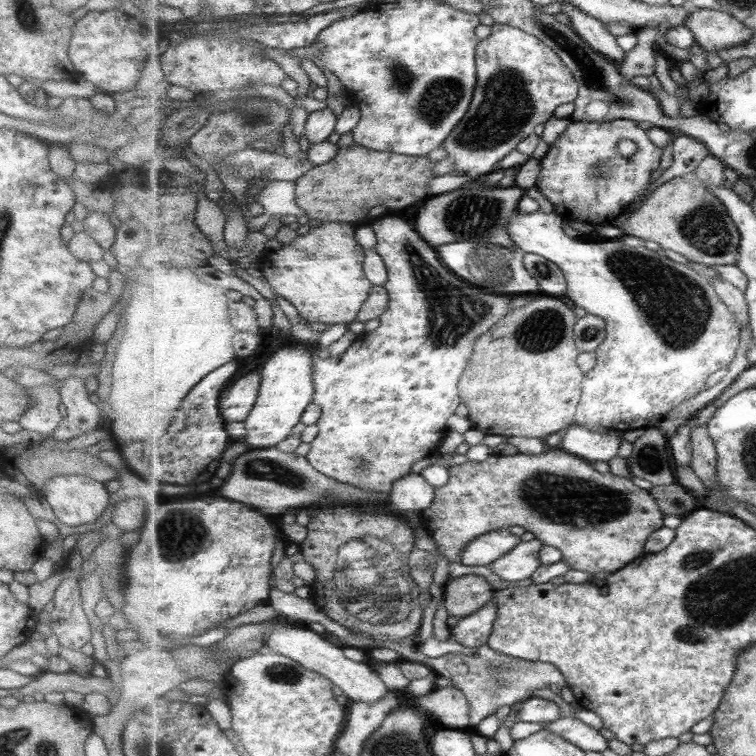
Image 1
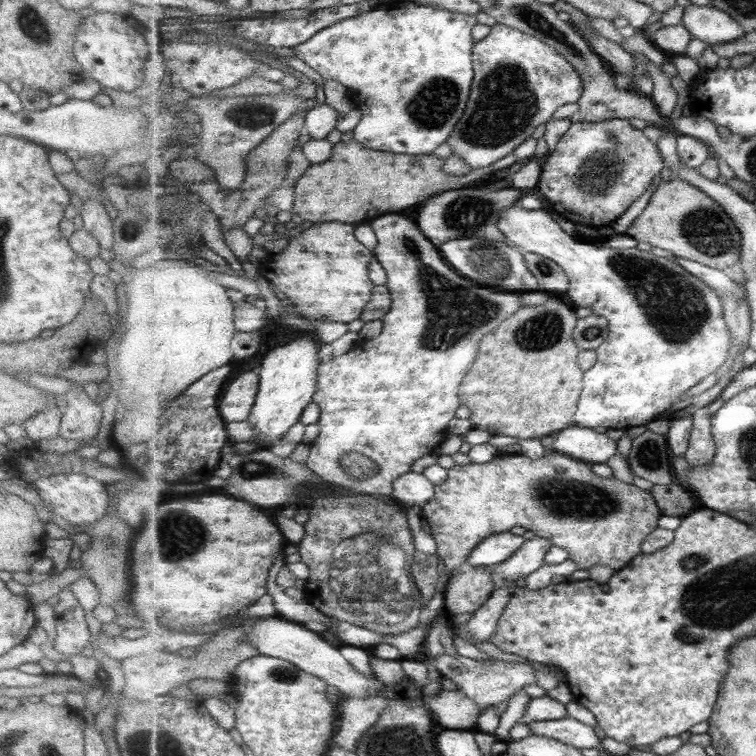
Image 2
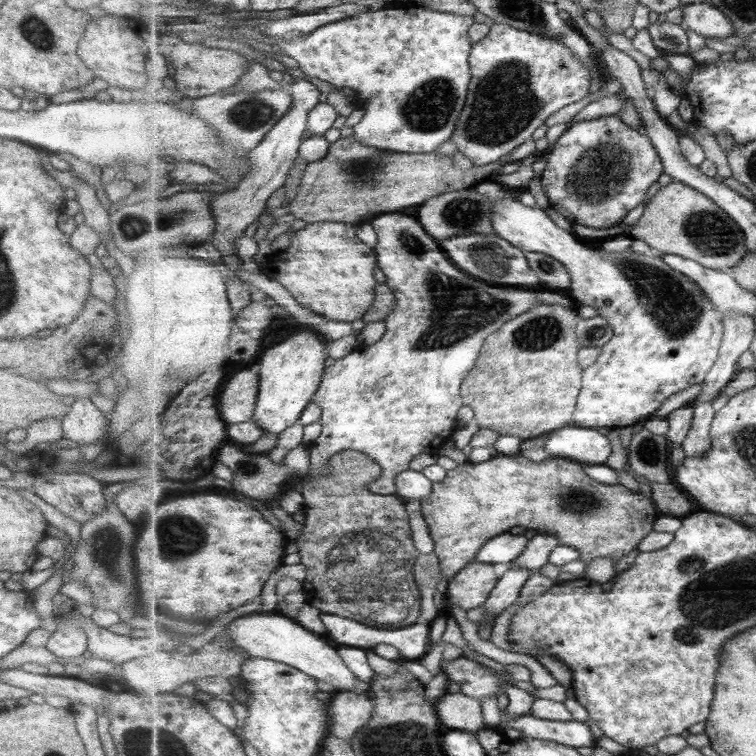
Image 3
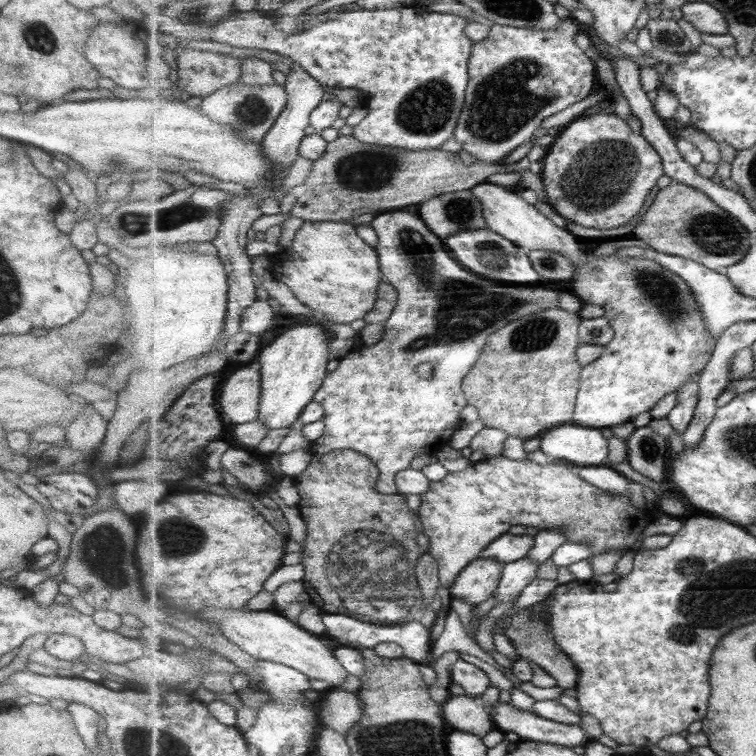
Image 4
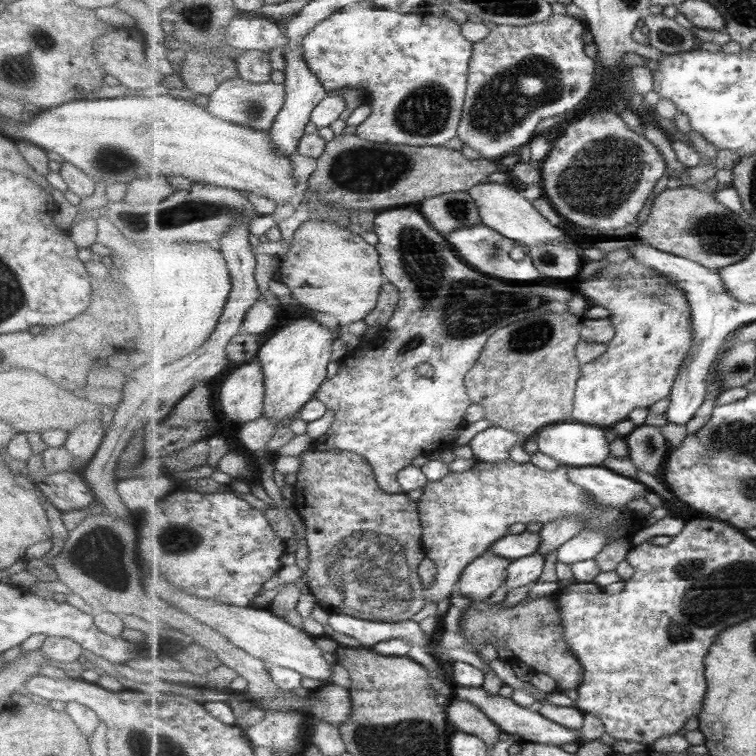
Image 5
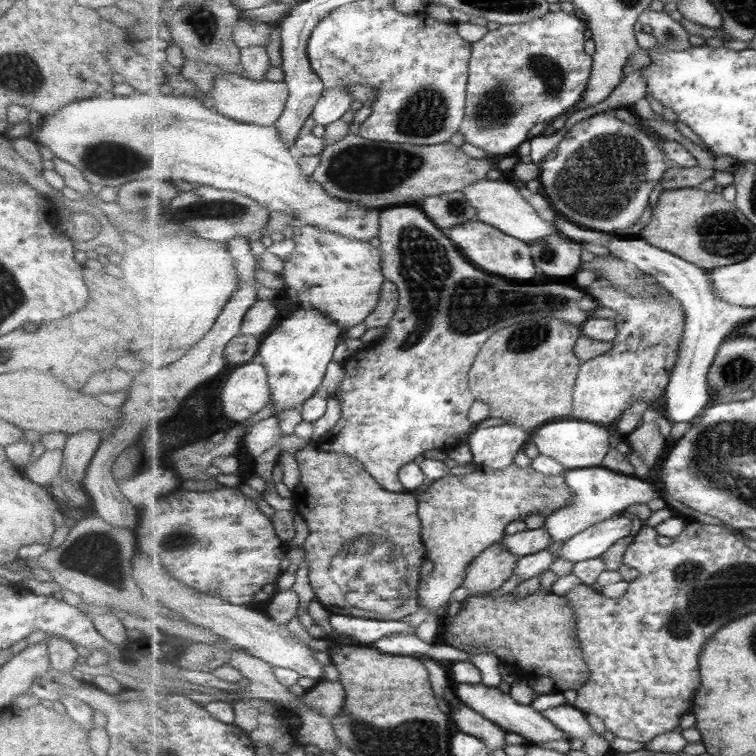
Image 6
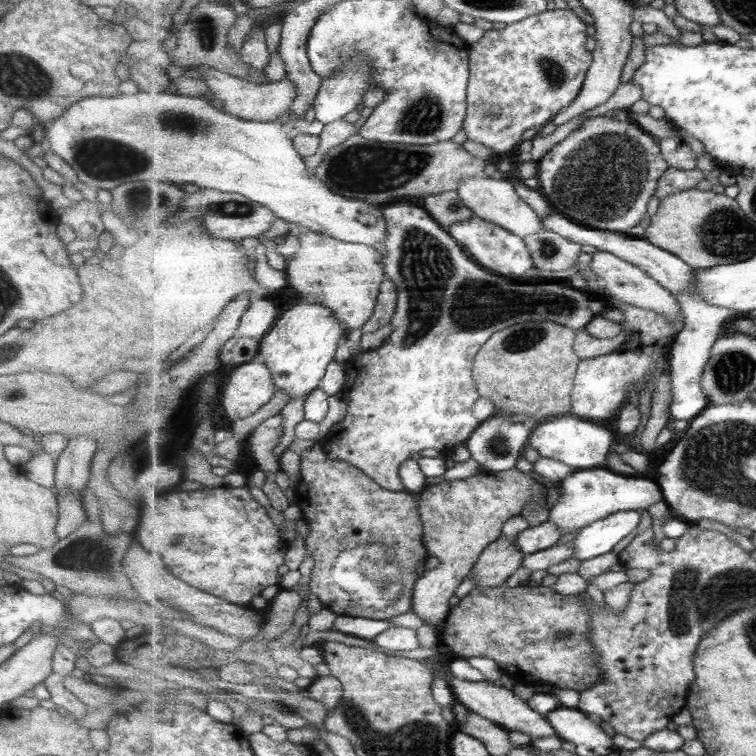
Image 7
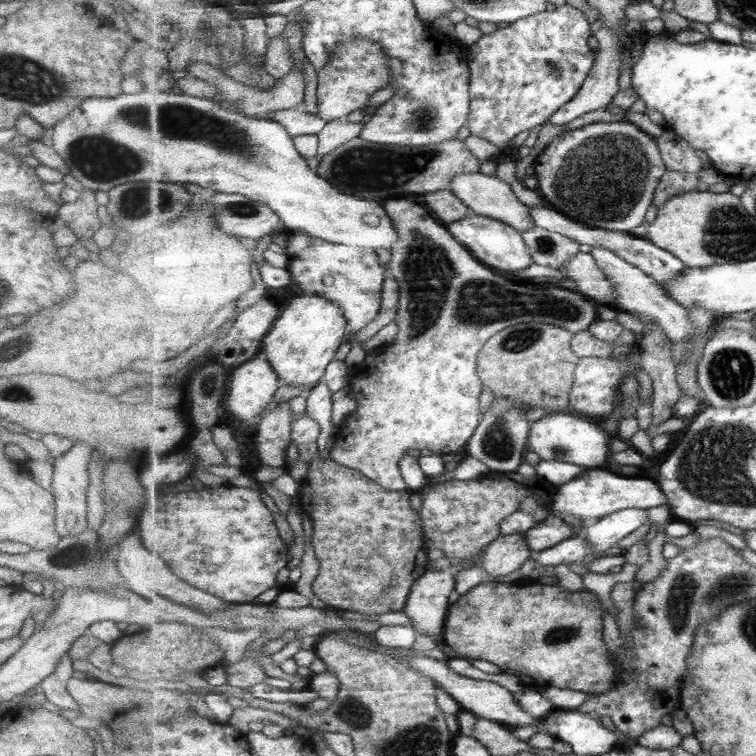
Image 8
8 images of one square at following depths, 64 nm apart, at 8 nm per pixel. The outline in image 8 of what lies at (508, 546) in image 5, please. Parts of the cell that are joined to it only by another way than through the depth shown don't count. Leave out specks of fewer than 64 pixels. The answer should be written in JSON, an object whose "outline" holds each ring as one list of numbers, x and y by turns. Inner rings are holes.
{"outline":[[549,515,527,533,527,544,535,552,541,552,563,542,565,539,571,539,573,528,569,524,554,515]]}

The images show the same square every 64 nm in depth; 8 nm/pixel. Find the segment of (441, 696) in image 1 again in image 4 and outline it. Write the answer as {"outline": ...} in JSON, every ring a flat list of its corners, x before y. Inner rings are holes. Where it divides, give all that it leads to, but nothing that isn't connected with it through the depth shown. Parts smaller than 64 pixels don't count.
{"outline":[[449,695,443,705,445,720,454,731,465,731,477,737,484,737,487,733,499,729,491,714,485,710,480,696]]}

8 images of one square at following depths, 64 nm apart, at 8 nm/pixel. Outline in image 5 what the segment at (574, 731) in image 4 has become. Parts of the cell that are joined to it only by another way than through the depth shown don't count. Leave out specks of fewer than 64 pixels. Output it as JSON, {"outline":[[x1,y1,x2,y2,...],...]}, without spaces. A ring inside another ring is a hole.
{"outline":[[452,684,452,690,454,698,469,700,475,703,481,711,485,711,485,714,489,715,489,718,493,719,501,727,500,730,503,733,516,735,520,741,559,746,559,744,576,743,581,737,580,731,570,730,566,726,545,718,536,707,525,708,525,706,519,706,511,697,504,698,498,694,493,696,483,687,467,688,466,686]]}

